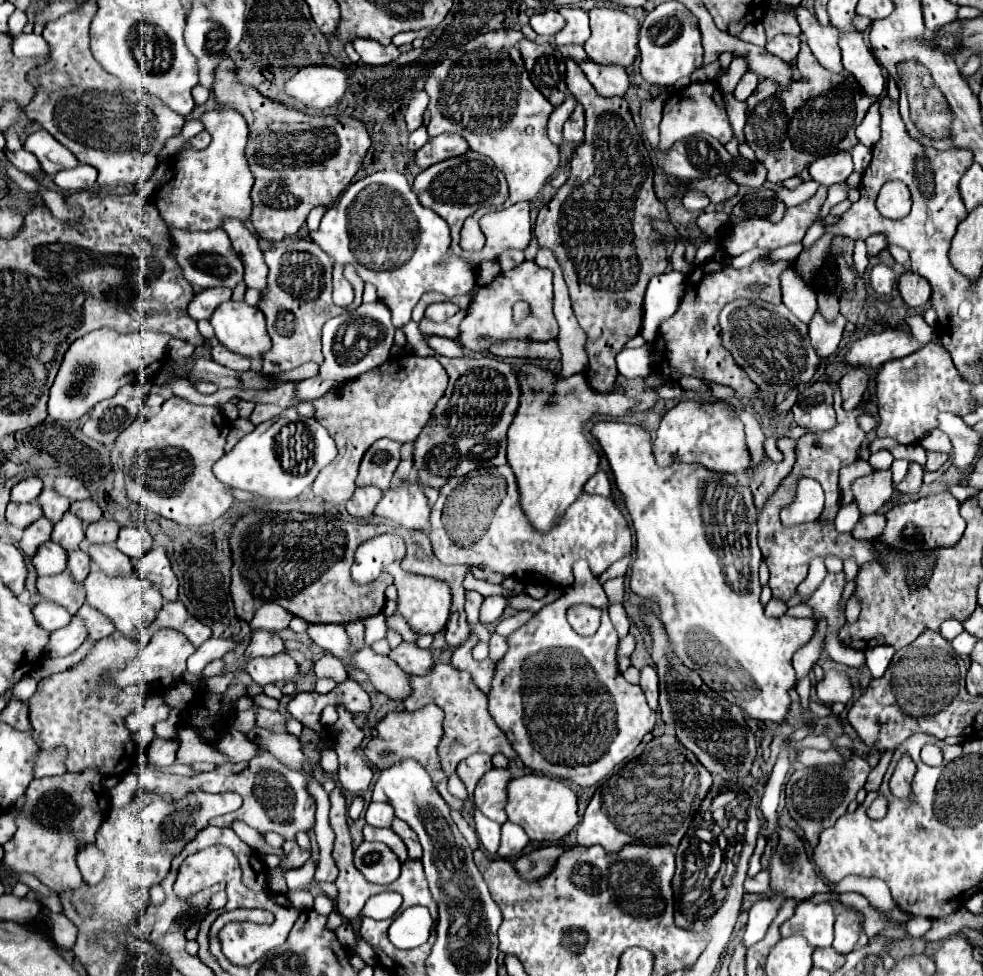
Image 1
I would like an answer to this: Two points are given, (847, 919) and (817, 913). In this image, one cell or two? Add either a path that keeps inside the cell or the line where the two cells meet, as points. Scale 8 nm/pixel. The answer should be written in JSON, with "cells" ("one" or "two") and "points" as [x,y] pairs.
{"cells":"two","points":[[831,947],[832,942],[834,941],[833,927],[835,922],[835,915],[837,912]]}

